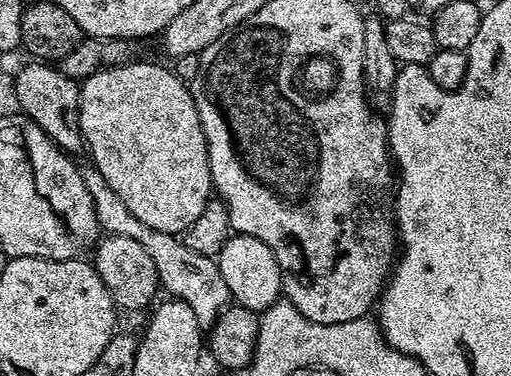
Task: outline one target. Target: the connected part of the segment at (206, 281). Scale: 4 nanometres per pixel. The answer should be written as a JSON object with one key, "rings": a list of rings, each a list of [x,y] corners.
{"rings":[[[83,166],[81,172],[84,185],[88,185],[88,193],[92,193],[92,205],[96,209],[99,228],[106,235],[123,235],[132,237],[132,241],[140,241],[140,245],[144,245],[144,253],[148,253],[148,257],[152,257],[152,265],[156,265],[161,290],[166,291],[167,296],[188,304],[203,329],[213,327],[223,309],[232,303],[230,290],[228,285],[224,285],[224,277],[220,277],[217,262],[209,255],[196,253],[196,249],[189,247],[179,236],[160,233],[160,229],[152,229],[152,225],[144,225],[144,221],[132,217],[128,205],[124,205],[120,197],[112,193],[108,181],[104,181],[94,166]]]}

